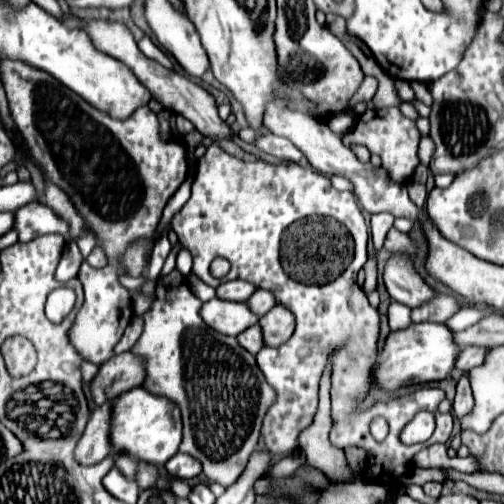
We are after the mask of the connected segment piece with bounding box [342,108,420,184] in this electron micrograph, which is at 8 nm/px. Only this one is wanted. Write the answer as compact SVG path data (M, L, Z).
M384 108L384 110L366 110L356 126L342 136L342 142L346 146L352 144L362 144L366 146L372 154L378 154L382 160L382 168L388 172L390 180L394 182L408 182L420 164L418 160L418 142L420 142L420 132L416 128L416 122L406 118L398 108Z

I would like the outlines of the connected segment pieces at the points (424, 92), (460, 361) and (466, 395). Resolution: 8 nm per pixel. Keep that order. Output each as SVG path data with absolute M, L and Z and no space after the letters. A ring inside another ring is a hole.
M414 81L411 82L410 85L414 90L417 99L425 103L427 106L432 105L432 96L425 83Z
M468 346L468 348L464 348L464 350L458 354L454 368L460 370L460 372L472 370L472 368L478 366L480 362L484 362L486 350L488 350L488 348L480 348L480 346Z
M464 374L458 380L456 386L456 398L454 398L454 414L458 418L462 418L464 414L468 414L474 406L474 398L472 398L472 390L470 390L470 382L468 382L468 374Z

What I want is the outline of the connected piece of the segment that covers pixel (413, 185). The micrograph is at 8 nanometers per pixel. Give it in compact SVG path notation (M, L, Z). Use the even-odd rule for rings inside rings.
M410 182L408 184L408 192L410 192L410 200L416 204L416 206L424 206L426 204L426 196L428 196L428 190L424 184L418 184L418 182Z

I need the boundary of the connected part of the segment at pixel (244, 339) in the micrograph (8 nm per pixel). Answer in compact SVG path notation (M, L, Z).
M254 324L254 326L250 326L248 330L240 332L240 334L236 336L236 340L238 340L238 344L240 344L242 348L246 348L250 354L258 354L258 350L264 346L264 342L262 342L262 332L260 332L260 326L258 326L258 324Z

